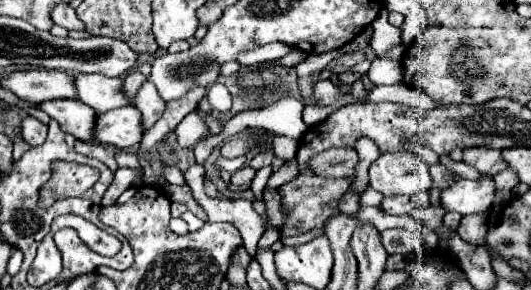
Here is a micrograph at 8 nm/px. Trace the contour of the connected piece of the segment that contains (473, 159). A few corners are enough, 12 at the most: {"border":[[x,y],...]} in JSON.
{"border":[[465,149],[463,163],[495,177],[505,167],[499,149]]}

